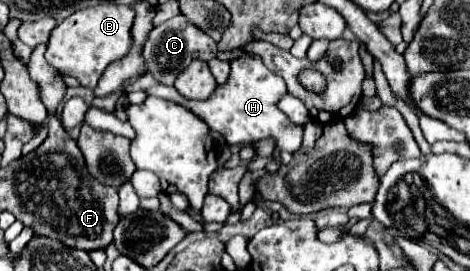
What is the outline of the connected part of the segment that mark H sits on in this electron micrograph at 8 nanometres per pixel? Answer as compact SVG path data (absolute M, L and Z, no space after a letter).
M247 54L229 62L231 72L225 84L217 84L215 92L207 100L187 100L175 88L155 84L145 90L147 96L157 96L163 100L173 100L183 108L189 108L195 116L205 120L205 124L219 132L227 144L251 144L255 140L273 138L275 150L279 152L297 152L301 146L303 126L297 126L289 120L285 112L277 108L277 102L287 94L287 84L281 76L273 74L257 54Z

